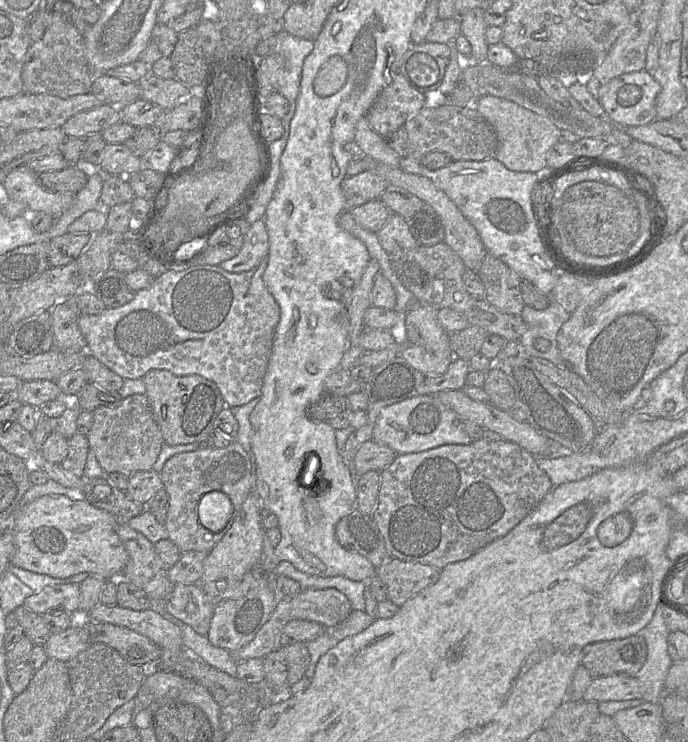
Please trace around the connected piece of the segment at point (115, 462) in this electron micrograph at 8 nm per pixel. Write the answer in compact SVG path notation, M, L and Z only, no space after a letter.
M133 394L110 406L99 406L93 412L93 424L87 439L106 474L121 472L127 476L152 470L164 443L152 407L145 394Z

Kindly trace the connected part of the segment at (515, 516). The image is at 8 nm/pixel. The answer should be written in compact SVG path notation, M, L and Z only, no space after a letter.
M479 439L467 445L445 444L422 452L398 454L393 462L380 472L380 487L372 519L383 536L391 558L429 565L441 571L447 564L466 560L492 541L505 536L539 504L553 487L550 477L536 464L535 457L513 442Z

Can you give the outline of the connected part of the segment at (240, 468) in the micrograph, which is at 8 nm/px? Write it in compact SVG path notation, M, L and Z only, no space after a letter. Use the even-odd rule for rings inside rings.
M235 439L225 448L200 448L176 454L166 461L159 474L169 496L165 520L168 539L174 542L182 553L199 551L208 554L229 530L242 504L251 493L251 462L246 451ZM211 491L225 493L232 503L230 519L219 532L206 529L198 515L201 498Z

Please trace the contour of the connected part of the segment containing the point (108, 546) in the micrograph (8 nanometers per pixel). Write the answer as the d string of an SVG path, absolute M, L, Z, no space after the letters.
M66 494L41 496L17 512L13 525L15 552L11 564L54 578L67 578L87 572L107 580L118 580L122 577L128 560L126 548L117 533L118 524L119 521L114 515L107 510L95 507L85 499L73 499Z

